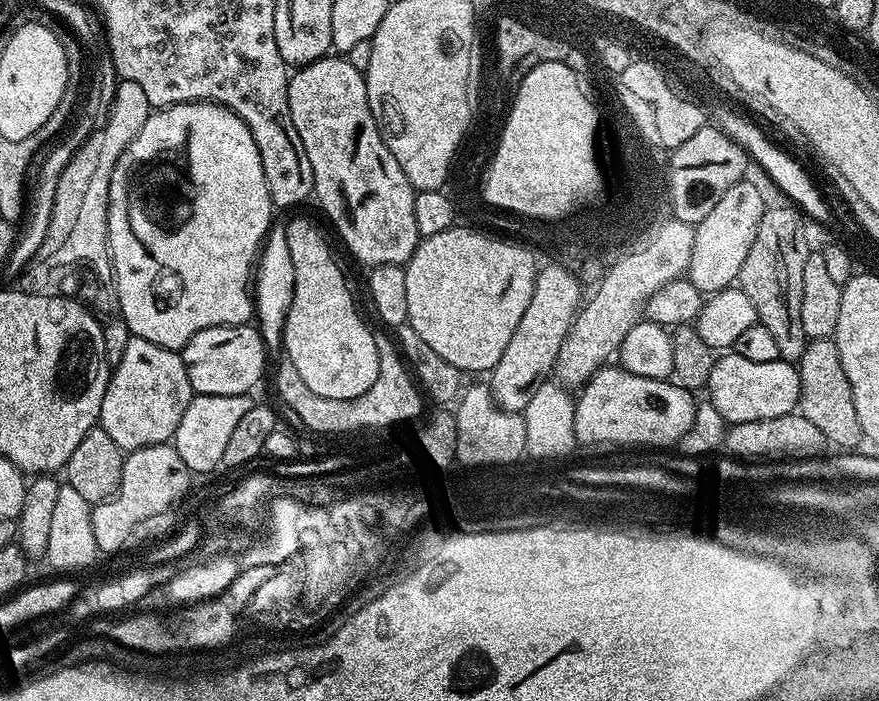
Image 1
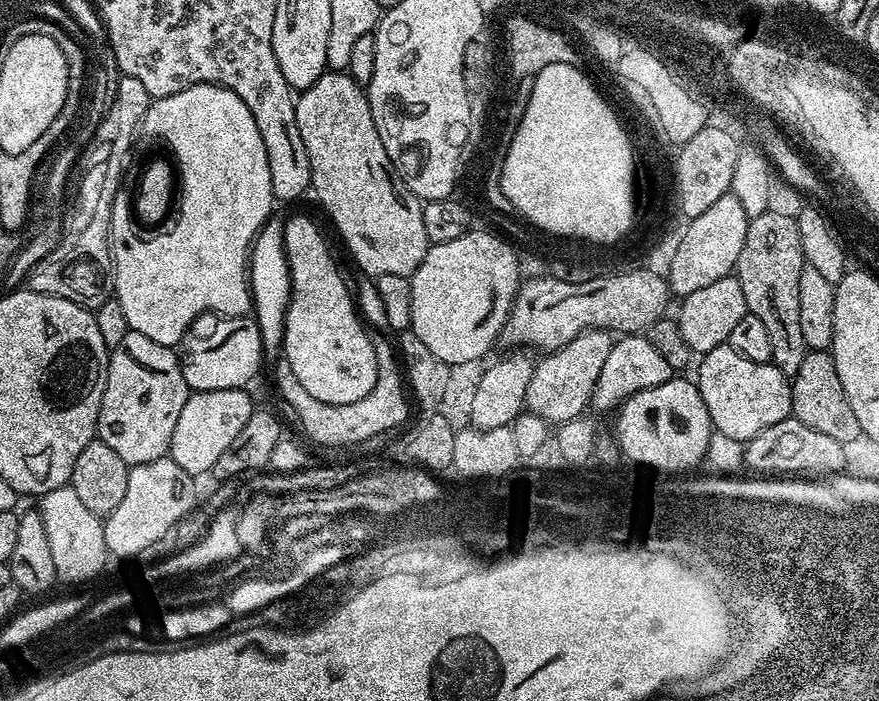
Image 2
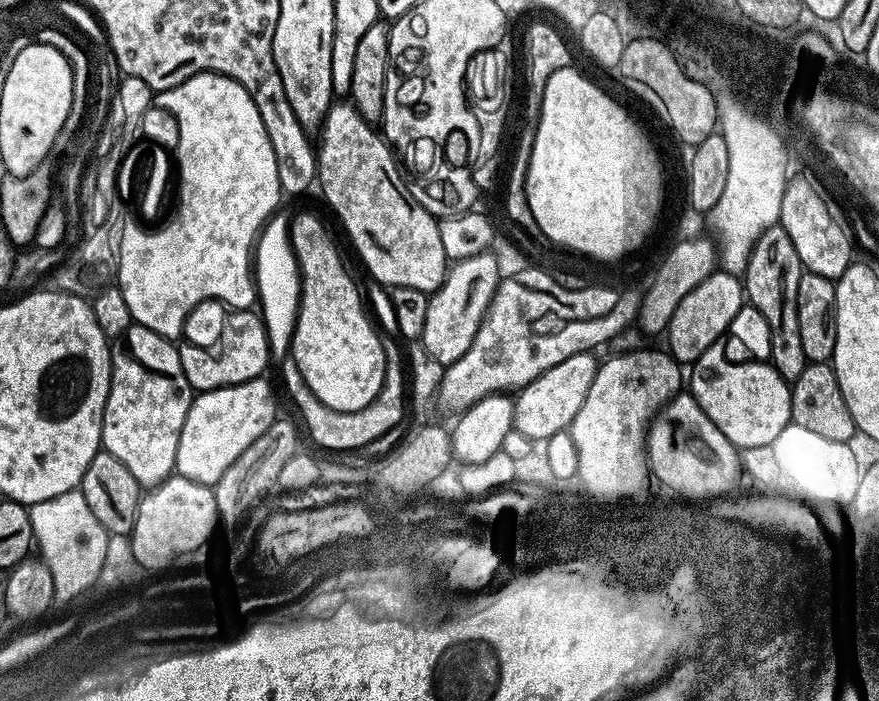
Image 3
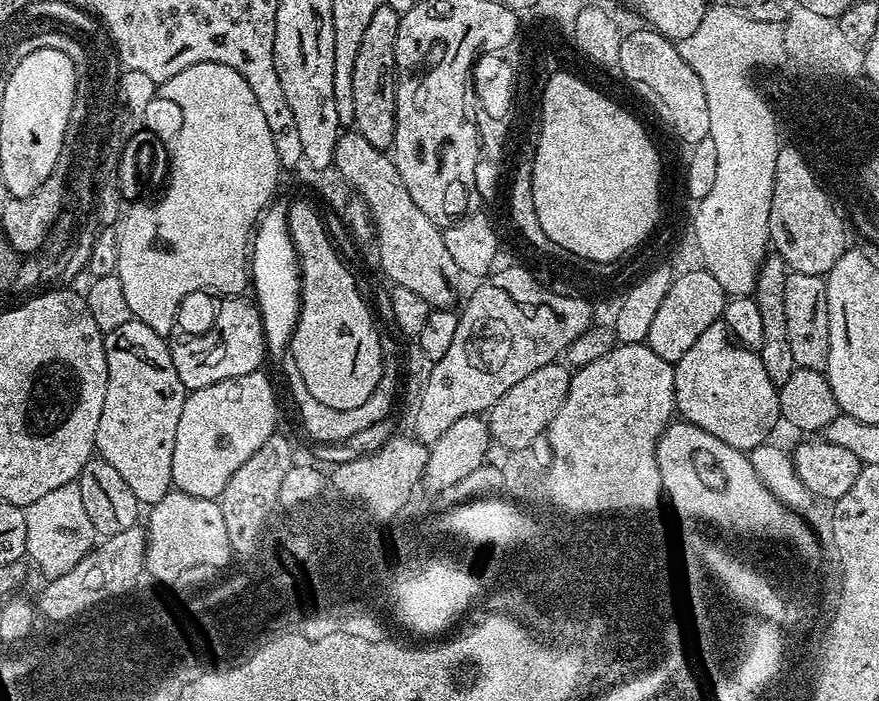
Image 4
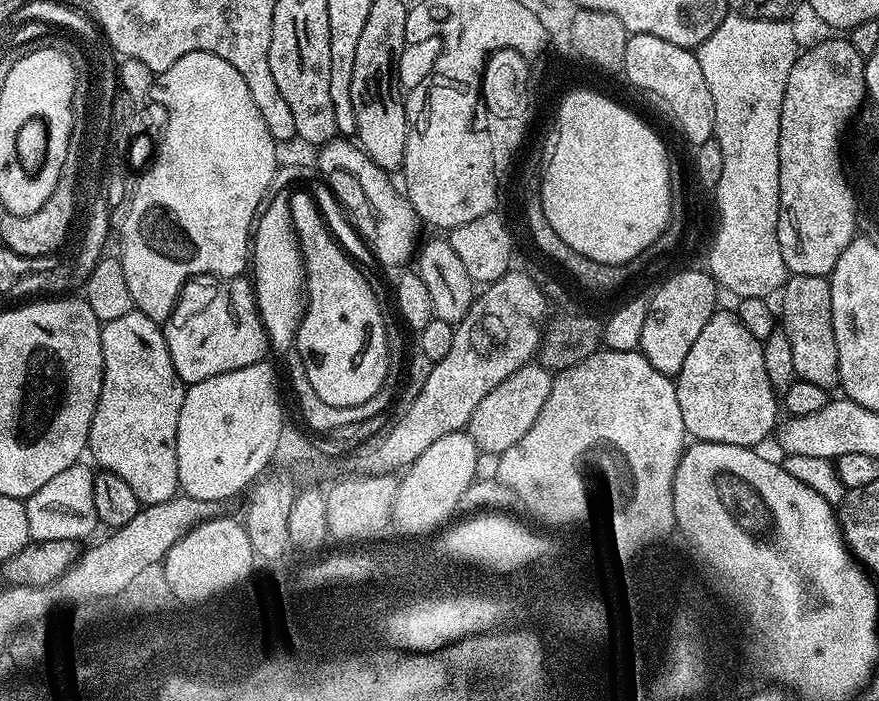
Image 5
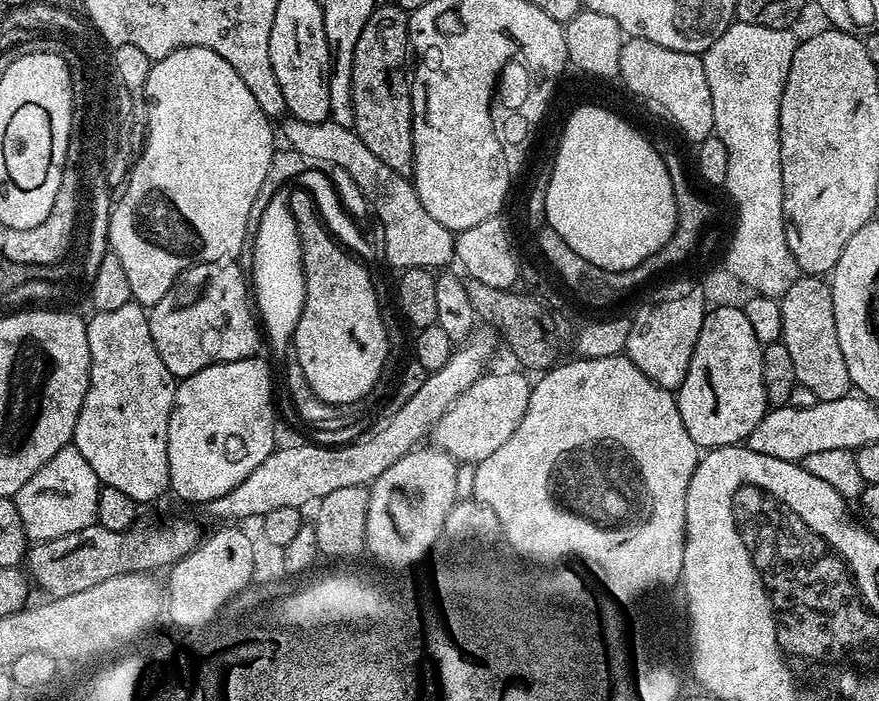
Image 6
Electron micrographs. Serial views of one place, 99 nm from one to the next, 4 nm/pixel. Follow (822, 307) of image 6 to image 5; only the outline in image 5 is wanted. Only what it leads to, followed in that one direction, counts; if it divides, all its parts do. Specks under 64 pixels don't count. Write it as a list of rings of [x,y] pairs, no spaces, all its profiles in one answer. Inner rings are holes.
[[[789,275],[778,293],[778,299],[780,299],[778,324],[790,342],[797,380],[805,380],[814,386],[822,386],[829,390],[835,389],[840,382],[840,371],[838,370],[838,342],[834,338],[834,322],[832,321],[829,277]]]

